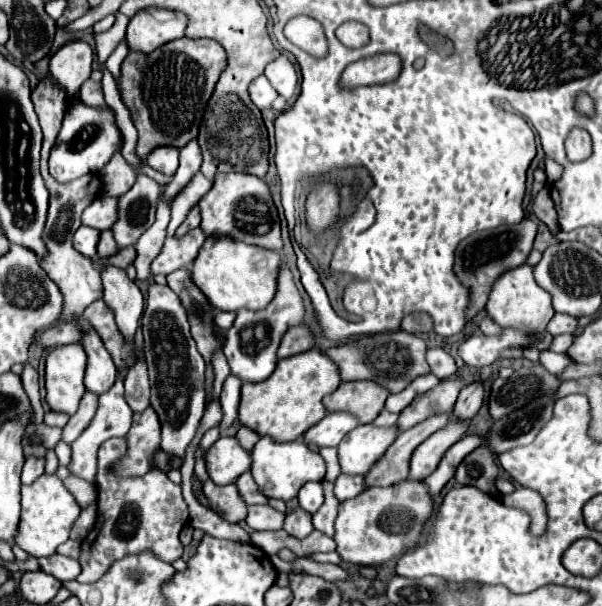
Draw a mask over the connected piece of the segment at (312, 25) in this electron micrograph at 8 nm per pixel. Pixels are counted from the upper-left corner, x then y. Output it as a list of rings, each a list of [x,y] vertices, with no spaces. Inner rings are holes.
[[[295,17],[285,25],[285,37],[301,47],[305,53],[313,55],[313,57],[325,57],[327,55],[327,39],[323,33],[323,27],[311,19],[311,17]]]

